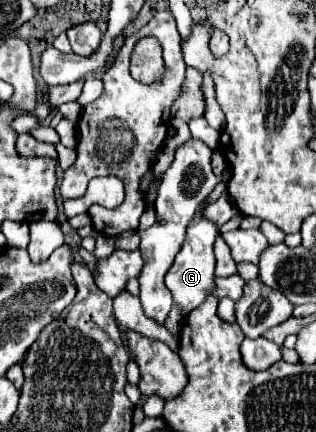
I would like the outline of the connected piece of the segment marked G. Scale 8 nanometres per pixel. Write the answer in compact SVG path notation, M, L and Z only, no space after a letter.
M206 217L192 223L186 231L186 239L182 243L182 249L178 251L174 265L170 267L170 271L166 275L166 287L170 289L170 293L174 297L174 303L182 307L184 315L188 315L200 303L204 303L204 299L208 297L208 293L214 285L216 259L214 259L214 249L212 247L214 247L216 235L218 235L218 227Z

